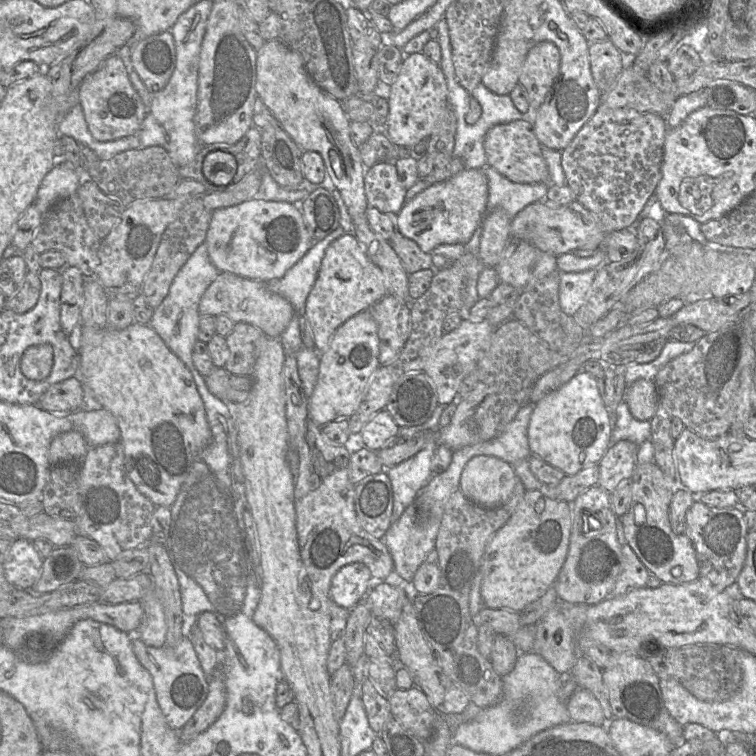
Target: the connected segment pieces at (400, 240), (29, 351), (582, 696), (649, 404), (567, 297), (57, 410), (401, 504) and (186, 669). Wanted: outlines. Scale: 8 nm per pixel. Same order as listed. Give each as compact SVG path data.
M396 229L389 240L408 274L433 268L432 254L426 253L410 238Z
M37 344L26 348L21 358L21 372L34 381L46 379L54 363L53 348L50 344Z
M580 688L567 701L567 709L572 722L590 723L603 726L604 712L595 696L588 690Z
M638 379L626 386L623 401L627 403L629 411L635 419L650 421L659 403L654 382Z
M597 269L560 273L559 303L564 313L574 316L585 304L596 274Z
M76 377L52 384L37 405L53 414L68 414L84 406L82 382Z
M426 443L412 457L385 469L393 489L392 523L409 505L414 504L417 496L432 477L431 460L438 445L440 444Z
M134 634L132 647L138 661L152 676L156 699L168 726L180 731L202 705L208 693L209 677L200 666L190 638L183 636L175 647L157 648L146 645Z

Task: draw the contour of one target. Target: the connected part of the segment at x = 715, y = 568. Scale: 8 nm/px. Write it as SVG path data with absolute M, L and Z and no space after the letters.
M694 501L686 512L685 535L692 541L699 564L700 578L724 591L736 583L747 554L748 528L740 505L732 508L709 507Z

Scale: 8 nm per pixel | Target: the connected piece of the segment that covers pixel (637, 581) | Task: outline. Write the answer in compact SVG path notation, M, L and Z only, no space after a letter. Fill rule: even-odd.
M626 542L622 543L621 573L610 597L621 597L630 591L647 585L649 570L639 560L633 549Z

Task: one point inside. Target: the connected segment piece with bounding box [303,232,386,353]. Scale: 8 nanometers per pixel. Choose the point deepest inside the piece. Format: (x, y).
(348, 282)

